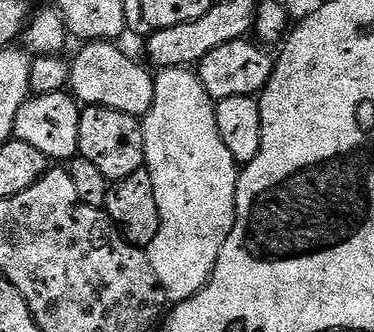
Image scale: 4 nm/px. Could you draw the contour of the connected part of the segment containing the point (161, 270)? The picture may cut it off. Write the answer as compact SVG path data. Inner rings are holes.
M191 68L161 69L155 74L154 103L142 118L144 130L144 163L154 183L154 199L158 199L160 226L154 243L146 246L150 267L158 275L169 302L190 299L212 279L222 243L236 222L236 179L238 163L218 135L216 106L212 96L202 87L199 76Z

